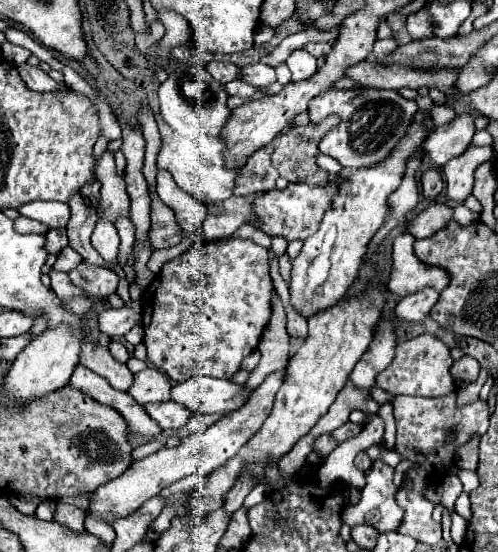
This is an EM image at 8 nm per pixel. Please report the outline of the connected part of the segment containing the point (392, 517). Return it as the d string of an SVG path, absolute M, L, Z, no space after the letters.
M376 461L370 475L366 477L366 487L358 505L346 507L342 521L350 527L358 523L372 525L380 533L398 531L404 519L404 509L396 503L396 485L392 483L394 469Z

